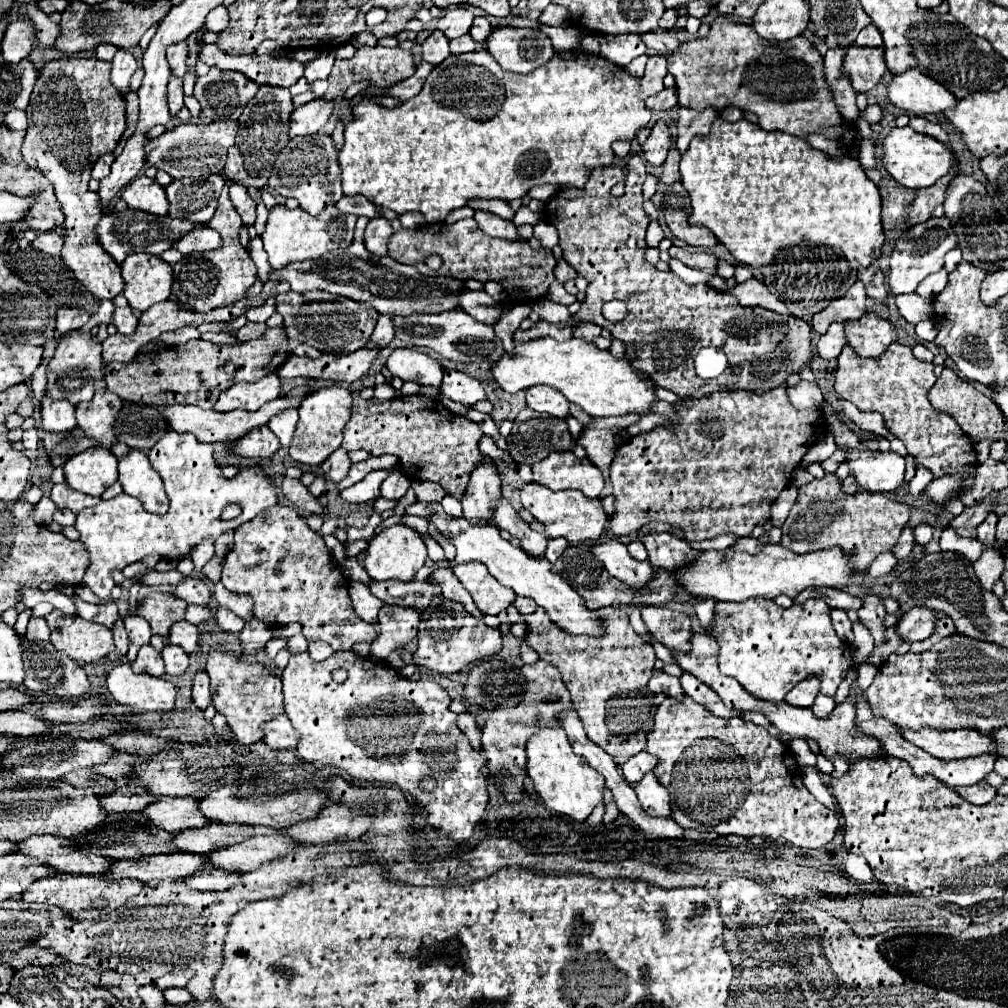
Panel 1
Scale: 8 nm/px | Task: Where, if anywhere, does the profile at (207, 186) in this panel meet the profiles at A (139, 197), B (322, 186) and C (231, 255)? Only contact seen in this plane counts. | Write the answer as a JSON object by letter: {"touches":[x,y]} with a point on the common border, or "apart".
{"A":{"touches":[168,200]},"B":"apart","C":{"touches":[216,208]}}

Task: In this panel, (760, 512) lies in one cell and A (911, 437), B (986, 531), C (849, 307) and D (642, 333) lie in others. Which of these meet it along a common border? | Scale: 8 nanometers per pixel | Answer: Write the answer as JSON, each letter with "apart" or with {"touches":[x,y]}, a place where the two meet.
{"A":"apart","B":"apart","C":"apart","D":{"touches":[733,389]}}

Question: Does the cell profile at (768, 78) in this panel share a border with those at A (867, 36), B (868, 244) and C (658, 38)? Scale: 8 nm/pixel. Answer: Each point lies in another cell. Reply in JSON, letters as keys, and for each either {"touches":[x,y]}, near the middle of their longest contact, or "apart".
{"A":"apart","B":{"touches":[780,131]},"C":{"touches":[676,50]}}

